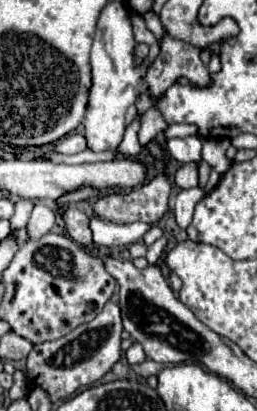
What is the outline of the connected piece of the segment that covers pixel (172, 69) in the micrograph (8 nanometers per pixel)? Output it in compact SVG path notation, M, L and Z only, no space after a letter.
M169 36L163 38L161 42L161 52L157 60L149 66L147 70L147 92L153 104L167 92L169 86L177 84L179 78L187 78L189 84L205 88L211 86L211 74L207 66L199 58L199 48L173 40Z

